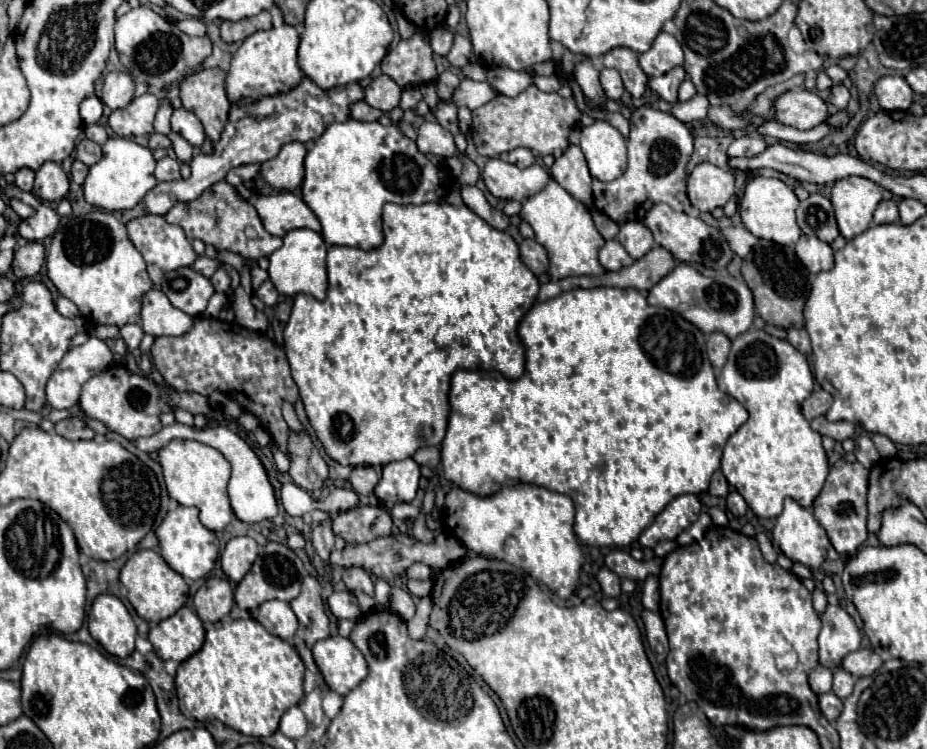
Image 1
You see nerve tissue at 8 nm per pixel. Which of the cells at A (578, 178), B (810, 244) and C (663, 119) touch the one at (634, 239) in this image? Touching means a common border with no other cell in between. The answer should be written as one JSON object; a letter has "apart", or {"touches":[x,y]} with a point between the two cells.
{"A":"apart","B":"apart","C":{"touches":[629,220]}}

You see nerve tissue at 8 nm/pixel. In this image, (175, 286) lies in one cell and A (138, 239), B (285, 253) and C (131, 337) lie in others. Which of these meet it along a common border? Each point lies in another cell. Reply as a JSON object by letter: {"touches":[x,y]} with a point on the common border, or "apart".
{"A":{"touches":[173,270]},"B":"apart","C":"apart"}

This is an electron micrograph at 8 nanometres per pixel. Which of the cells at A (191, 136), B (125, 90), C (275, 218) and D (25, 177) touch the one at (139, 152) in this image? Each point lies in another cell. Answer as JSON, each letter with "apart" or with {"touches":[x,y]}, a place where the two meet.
{"A":"apart","B":"apart","C":"apart","D":"apart"}

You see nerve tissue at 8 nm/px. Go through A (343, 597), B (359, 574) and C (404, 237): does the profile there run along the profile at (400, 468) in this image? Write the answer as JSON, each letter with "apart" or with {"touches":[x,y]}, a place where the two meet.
{"A":"apart","B":"apart","C":{"touches":[396,460]}}

